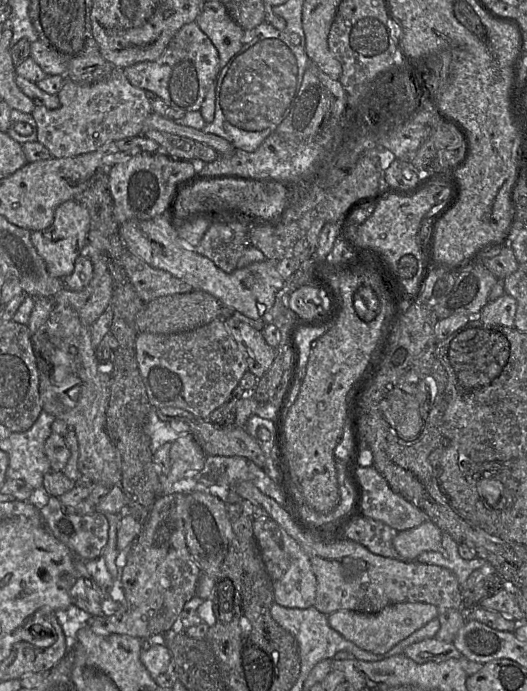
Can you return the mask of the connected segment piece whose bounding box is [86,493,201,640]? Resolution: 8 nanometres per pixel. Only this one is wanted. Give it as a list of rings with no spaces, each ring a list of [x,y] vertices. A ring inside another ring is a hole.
[[[172,493],[157,499],[141,533],[127,552],[122,573],[125,600],[113,615],[88,619],[86,626],[94,633],[124,634],[146,640],[172,629],[184,605],[196,596],[201,574],[186,545],[185,512],[186,494]]]

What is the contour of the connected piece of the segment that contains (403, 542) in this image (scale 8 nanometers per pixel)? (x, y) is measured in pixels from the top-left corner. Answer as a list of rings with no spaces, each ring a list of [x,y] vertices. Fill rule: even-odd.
[[[431,521],[399,531],[394,539],[395,550],[406,560],[416,560],[426,551],[438,551],[441,547],[442,531]]]

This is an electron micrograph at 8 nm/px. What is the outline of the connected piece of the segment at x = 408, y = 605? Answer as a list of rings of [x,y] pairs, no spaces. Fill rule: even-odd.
[[[403,602],[385,607],[378,613],[360,613],[347,609],[338,610],[328,615],[330,626],[345,639],[363,650],[384,654],[400,641],[424,627],[433,619],[438,619],[437,606],[421,602]]]

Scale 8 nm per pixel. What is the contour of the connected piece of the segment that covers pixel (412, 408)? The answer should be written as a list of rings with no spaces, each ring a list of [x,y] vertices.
[[[394,387],[391,394],[380,402],[380,411],[389,426],[404,441],[416,440],[424,426],[418,400],[399,387]]]

